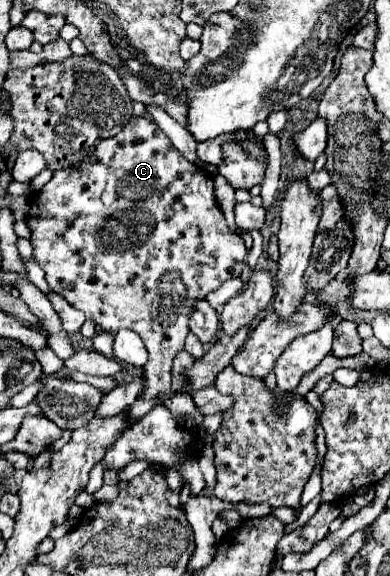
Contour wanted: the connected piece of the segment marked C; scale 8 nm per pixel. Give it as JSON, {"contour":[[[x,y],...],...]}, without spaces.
{"contour":[[[134,116],[130,118],[130,122],[120,130],[120,134],[116,134],[114,138],[106,138],[106,140],[98,140],[94,154],[82,164],[76,166],[76,170],[58,170],[52,180],[42,188],[42,192],[38,192],[36,196],[30,198],[30,214],[28,214],[28,228],[32,232],[32,246],[34,246],[34,260],[38,260],[40,268],[46,272],[46,282],[50,286],[52,292],[62,294],[70,306],[74,306],[76,310],[82,310],[86,314],[86,318],[94,320],[102,330],[106,332],[116,332],[116,330],[134,330],[140,334],[140,338],[144,340],[150,360],[144,366],[144,378],[146,378],[146,388],[144,394],[132,404],[132,416],[140,418],[144,414],[148,414],[154,406],[152,402],[156,402],[156,398],[160,394],[164,394],[164,398],[172,396],[172,388],[170,388],[170,368],[172,368],[172,360],[174,356],[184,348],[184,340],[188,334],[188,318],[192,312],[192,306],[198,298],[206,298],[208,292],[220,288],[226,280],[230,278],[238,278],[246,266],[246,246],[244,240],[230,232],[226,226],[226,220],[216,204],[214,198],[214,184],[212,184],[212,176],[206,174],[204,170],[198,170],[194,164],[190,164],[168,140],[168,136],[156,126],[154,120],[144,118],[144,116]]]}

